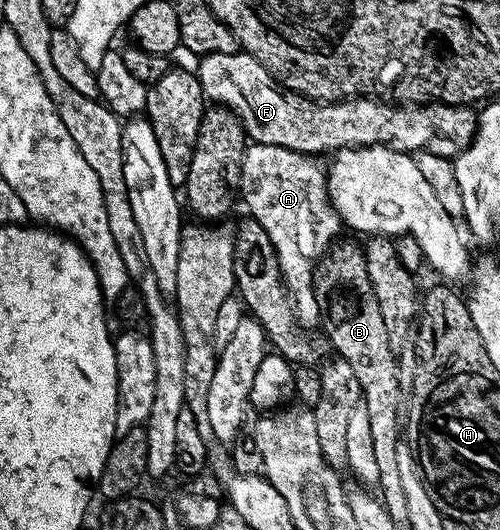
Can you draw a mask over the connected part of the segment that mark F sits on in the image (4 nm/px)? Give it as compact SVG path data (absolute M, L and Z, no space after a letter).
M244 51L236 53L207 53L200 58L201 66L195 69L201 89L213 105L223 105L230 109L245 128L246 138L261 147L276 147L282 151L292 151L297 155L321 155L339 149L363 149L366 145L385 145L399 153L416 155L422 151L431 155L458 157L473 141L477 131L478 114L464 105L411 105L390 103L385 99L354 97L352 99L333 99L330 105L316 105L297 93L284 93L276 85L274 74L263 68L251 54Z

